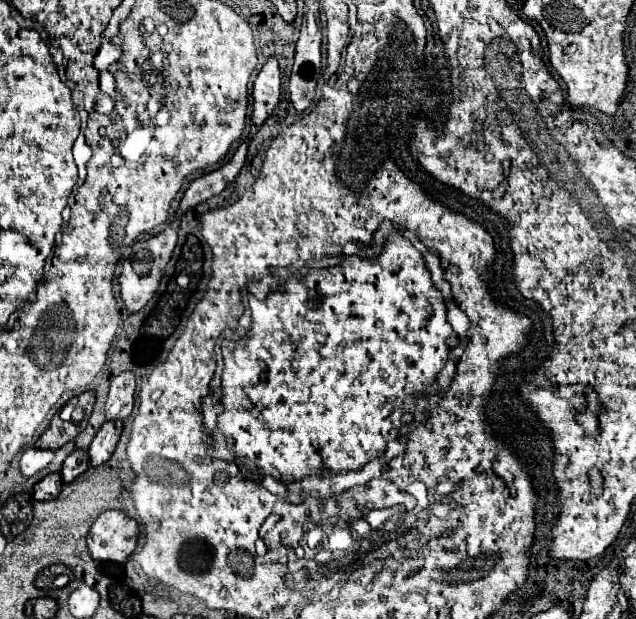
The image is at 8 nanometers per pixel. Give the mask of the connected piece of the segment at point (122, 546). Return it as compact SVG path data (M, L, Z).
M122 510L102 512L88 532L88 550L94 560L126 562L138 542L138 522Z

